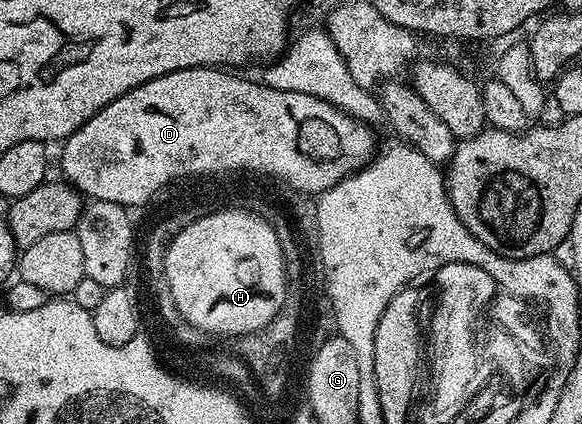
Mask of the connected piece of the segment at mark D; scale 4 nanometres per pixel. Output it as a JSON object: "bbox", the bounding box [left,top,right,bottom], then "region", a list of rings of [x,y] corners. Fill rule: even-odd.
{"bbox":[61,67,376,207],"region":[[[222,67],[181,69],[180,71],[172,71],[168,75],[160,75],[124,95],[120,95],[120,99],[108,103],[108,107],[104,107],[99,113],[92,115],[92,119],[88,119],[88,123],[84,123],[84,127],[80,127],[71,137],[67,137],[65,141],[61,142],[63,173],[61,173],[61,176],[87,198],[133,207],[137,201],[142,201],[143,195],[148,195],[152,191],[152,187],[159,185],[160,179],[174,177],[175,171],[193,171],[194,169],[209,168],[212,165],[225,165],[228,159],[239,159],[244,163],[256,163],[260,167],[272,171],[284,171],[284,176],[291,177],[294,180],[294,185],[303,185],[303,187],[321,187],[321,185],[331,184],[346,169],[355,167],[364,169],[374,160],[376,156],[374,133],[370,130],[373,128],[367,122],[358,120],[351,113],[345,113],[337,105],[333,105],[311,93],[301,93],[291,89],[280,91],[276,87],[268,87],[261,80],[249,81],[248,78],[237,77],[234,73],[237,72],[227,71]]]}

